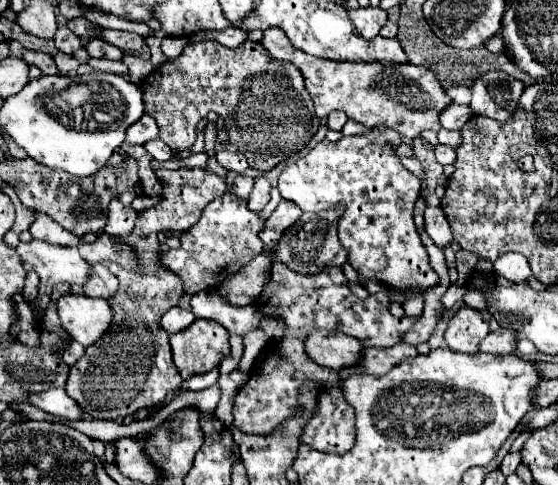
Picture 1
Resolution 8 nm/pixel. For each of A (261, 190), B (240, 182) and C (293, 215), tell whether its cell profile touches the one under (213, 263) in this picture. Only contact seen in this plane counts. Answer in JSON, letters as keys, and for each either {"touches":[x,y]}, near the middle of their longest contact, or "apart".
{"A":{"touches":[250,209]},"B":{"touches":[236,195]},"C":{"touches":[260,237]}}

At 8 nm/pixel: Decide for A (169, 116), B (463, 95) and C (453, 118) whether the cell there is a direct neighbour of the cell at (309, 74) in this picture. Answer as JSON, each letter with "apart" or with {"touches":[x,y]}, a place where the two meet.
{"A":{"touches":[299,74]},"B":{"touches":[448,95]},"C":{"touches":[439,113]}}

